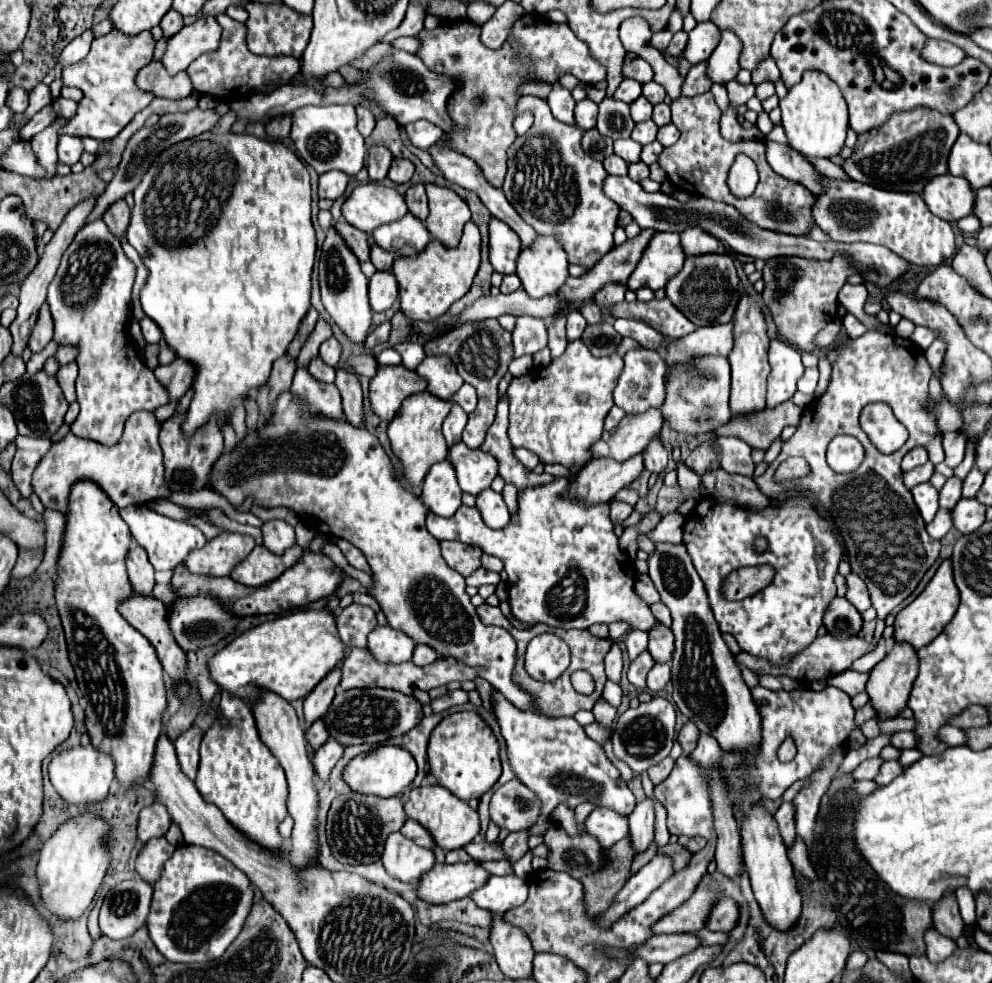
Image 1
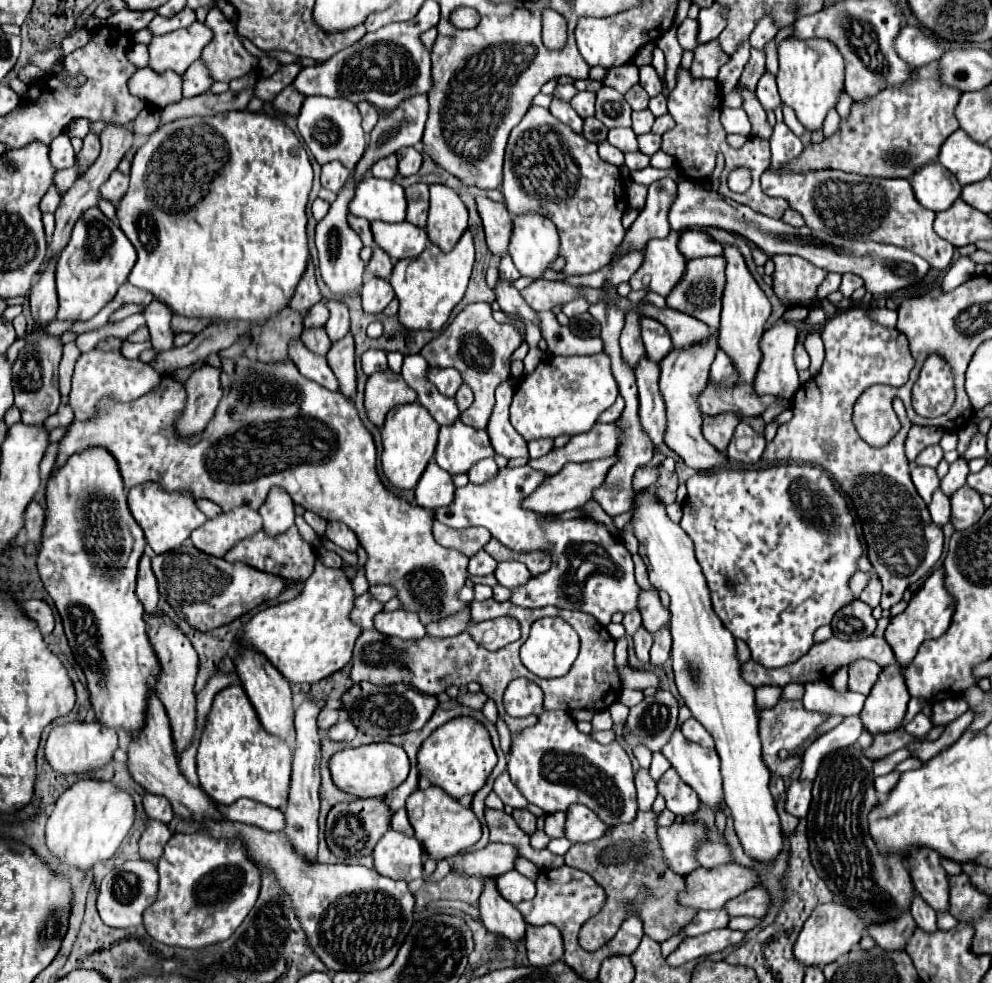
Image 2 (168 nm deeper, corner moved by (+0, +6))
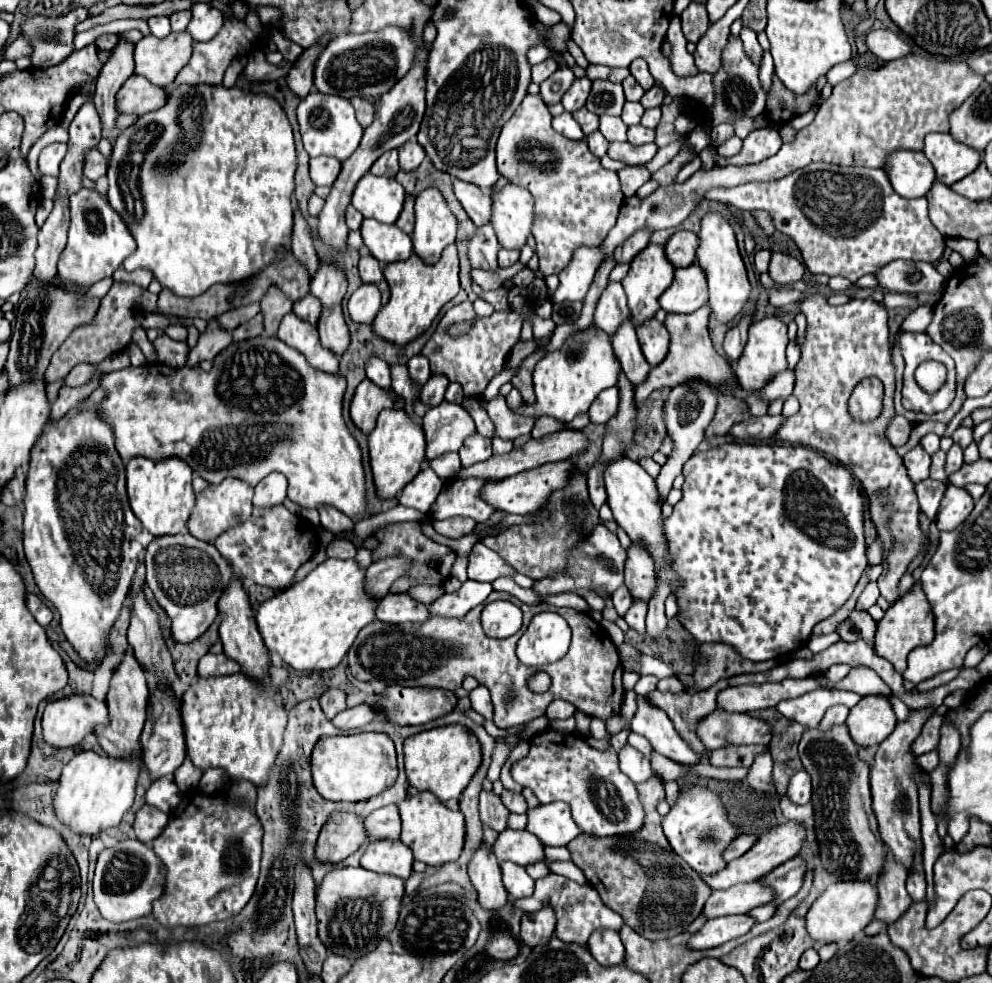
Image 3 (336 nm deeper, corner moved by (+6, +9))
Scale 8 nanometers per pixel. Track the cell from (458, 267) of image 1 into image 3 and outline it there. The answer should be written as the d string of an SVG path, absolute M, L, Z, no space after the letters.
M445 247L441 259L435 265L425 265L415 253L405 261L395 261L385 269L385 279L391 289L389 303L377 313L373 331L381 339L397 345L411 343L417 335L425 333L441 307L459 293L459 259L457 247Z

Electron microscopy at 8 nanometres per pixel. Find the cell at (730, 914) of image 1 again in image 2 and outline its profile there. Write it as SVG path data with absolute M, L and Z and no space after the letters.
M751 888L743 894L739 894L737 898L733 898L731 902L727 902L723 908L727 910L729 918L735 916L753 916L753 918L763 918L769 906L769 898L767 892L763 888Z

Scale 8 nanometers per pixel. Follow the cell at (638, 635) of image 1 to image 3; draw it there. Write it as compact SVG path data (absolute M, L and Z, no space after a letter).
M621 585L621 589L617 589L613 595L611 595L611 599L613 599L613 605L615 605L615 609L617 609L617 613L619 615L625 615L625 611L631 607L631 603L633 603L633 597L629 595L629 589L625 587L625 585Z

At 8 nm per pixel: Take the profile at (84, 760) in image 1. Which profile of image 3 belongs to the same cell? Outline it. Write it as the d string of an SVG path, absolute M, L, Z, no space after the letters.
M73 693L57 701L49 701L43 711L43 737L53 747L79 745L87 733L93 733L97 725L107 723L107 705L101 699L93 699L89 693Z

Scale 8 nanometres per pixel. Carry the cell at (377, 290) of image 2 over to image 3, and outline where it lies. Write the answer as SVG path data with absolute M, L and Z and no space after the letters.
M361 285L349 299L349 315L355 323L373 323L381 309L381 293L377 285Z

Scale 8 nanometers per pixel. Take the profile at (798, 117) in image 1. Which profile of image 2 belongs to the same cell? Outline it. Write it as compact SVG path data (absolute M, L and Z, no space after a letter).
M787 38L779 46L777 86L783 106L789 106L795 112L797 120L807 128L807 132L821 130L827 112L837 106L843 92L843 56L827 40Z

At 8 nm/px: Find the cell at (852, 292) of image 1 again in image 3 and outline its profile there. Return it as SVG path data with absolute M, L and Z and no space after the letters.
M811 163L799 171L785 175L779 181L765 183L745 183L733 189L711 189L707 199L717 199L721 203L733 205L737 209L753 211L763 209L771 215L775 229L789 235L803 259L803 265L813 275L841 275L855 283L867 273L875 273L885 263L895 259L909 261L929 261L937 263L943 255L945 241L941 233L933 227L927 215L927 199L905 199L893 191L883 169L865 169L865 167L841 167L833 163Z

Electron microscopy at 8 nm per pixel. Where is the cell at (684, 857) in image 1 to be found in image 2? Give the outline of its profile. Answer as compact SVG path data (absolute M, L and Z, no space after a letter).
M701 842L697 846L697 862L703 868L715 868L719 864L727 864L731 862L731 854L729 848L721 842Z

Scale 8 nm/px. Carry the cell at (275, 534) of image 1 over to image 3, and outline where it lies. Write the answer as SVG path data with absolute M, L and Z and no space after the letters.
M271 473L255 487L253 503L257 507L273 507L281 505L287 497L287 479L281 473Z

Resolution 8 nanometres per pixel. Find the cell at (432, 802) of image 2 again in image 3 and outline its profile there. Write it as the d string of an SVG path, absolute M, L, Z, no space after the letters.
M427 791L407 797L399 805L399 811L403 821L401 841L413 851L417 861L437 867L437 865L455 861L461 855L463 839L465 839L465 819L461 811L447 809L433 793L427 793Z

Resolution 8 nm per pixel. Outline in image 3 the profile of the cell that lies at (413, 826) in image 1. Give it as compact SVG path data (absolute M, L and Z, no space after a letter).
M385 805L381 809L375 809L365 819L365 831L371 841L377 839L397 841L401 835L401 819L399 819L397 805Z

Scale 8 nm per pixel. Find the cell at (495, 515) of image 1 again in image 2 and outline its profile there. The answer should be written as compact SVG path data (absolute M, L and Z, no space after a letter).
M485 458L485 460L477 462L477 464L467 472L467 476L469 476L469 482L479 484L479 482L489 482L491 478L495 478L497 472L499 472L499 468L497 468L495 460L493 460L493 458Z

